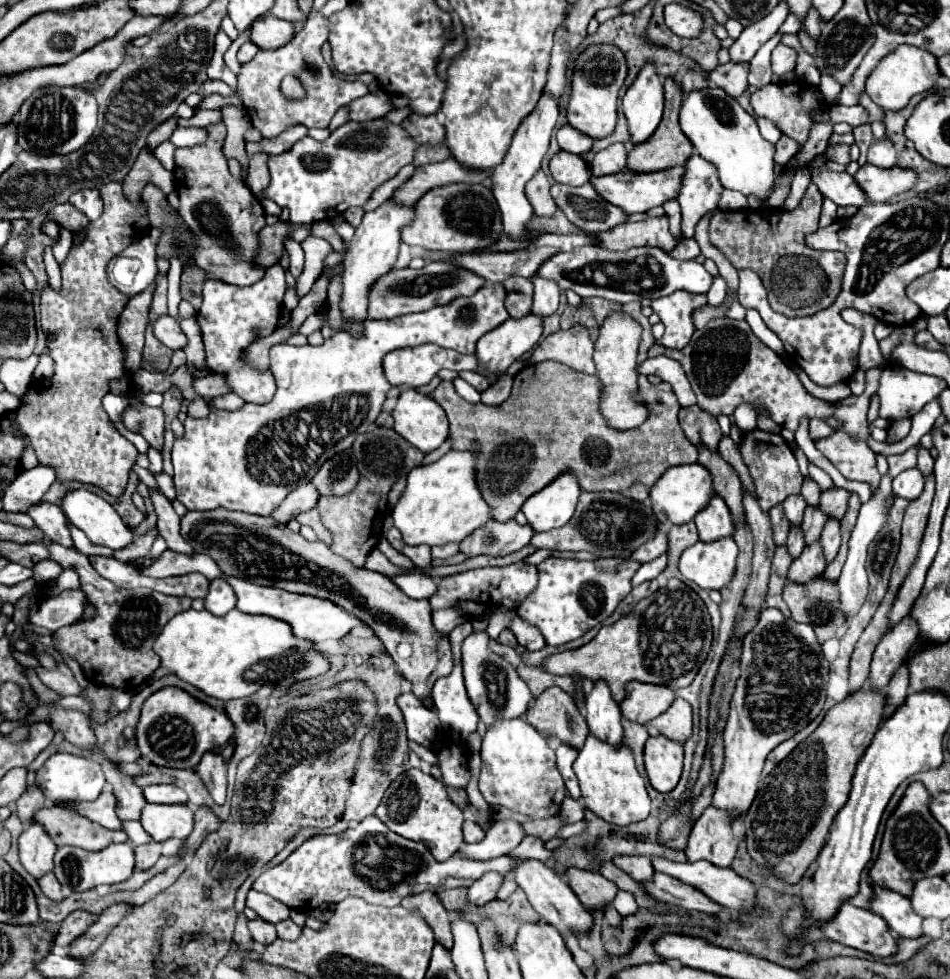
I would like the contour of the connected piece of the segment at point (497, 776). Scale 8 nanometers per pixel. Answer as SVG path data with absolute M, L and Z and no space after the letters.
M524 717L498 719L486 729L482 739L482 771L480 771L480 793L492 807L506 807L516 813L532 815L542 819L554 815L566 795L562 775L556 769L554 749L548 747L546 737L538 733Z

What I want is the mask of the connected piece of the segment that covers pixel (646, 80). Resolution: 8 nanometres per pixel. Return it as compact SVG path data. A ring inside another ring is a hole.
M652 61L646 63L646 67L642 67L642 71L636 75L634 83L628 87L628 91L622 97L622 109L628 119L628 131L632 135L632 143L642 143L656 131L664 111L664 87L660 75L656 73L656 63Z

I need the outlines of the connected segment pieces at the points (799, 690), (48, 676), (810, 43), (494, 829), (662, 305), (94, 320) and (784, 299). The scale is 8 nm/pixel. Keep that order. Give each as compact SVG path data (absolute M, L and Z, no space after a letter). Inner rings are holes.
M764 607L758 615L756 627L742 639L740 677L736 681L736 689L730 701L730 713L724 727L724 767L716 779L712 801L714 807L732 811L734 815L748 811L756 797L760 773L768 753L782 741L802 731L814 717L818 717L826 701L828 679L830 663L822 653L822 645L818 643L814 629L808 623L796 623L794 619L784 617L784 613L776 611L776 607Z
M60 663L58 669L54 669L54 671L48 671L48 669L44 669L44 667L38 667L36 673L38 673L40 681L42 681L46 687L54 689L54 691L56 691L58 695L62 695L62 697L66 697L66 695L82 695L82 687L78 685L78 681L74 679L72 671L70 671L68 665L64 665L64 663Z
M800 29L797 34L802 47L810 54L815 55L817 52L817 43L809 36L805 29Z
M514 819L496 821L488 831L484 841L474 845L464 845L462 853L470 859L496 859L500 855L510 853L524 839L522 825Z
M676 291L668 297L652 301L652 309L660 315L660 321L666 327L666 333L656 343L668 347L676 345L676 349L682 349L694 333L694 323L690 315L696 307L706 305L706 299L706 295L690 295L686 291Z
M108 183L106 187L100 189L102 201L104 201L104 211L96 221L90 221L86 229L86 239L78 245L72 247L68 253L66 263L62 265L62 289L54 291L52 287L44 287L40 291L42 295L42 329L46 333L56 333L56 341L48 345L50 357L54 359L54 375L50 379L38 379L30 385L26 395L20 399L18 407L18 425L24 435L28 435L36 457L44 465L52 465L58 471L58 479L78 479L82 483L96 485L104 489L106 493L118 497L122 495L128 473L136 461L136 447L122 437L118 431L110 427L108 415L102 409L102 397L108 393L108 383L112 379L120 377L130 377L124 367L122 367L122 349L120 341L116 335L116 325L118 317L128 303L128 297L118 293L106 279L106 265L110 257L118 255L122 249L126 249L128 243L138 239L138 235L146 235L150 229L148 217L146 217L146 207L142 205L132 205L126 201L122 193L120 183Z
M810 183L794 211L784 211L784 209L716 211L710 221L710 243L718 247L736 269L752 269L760 275L768 291L768 303L776 313L782 313L786 317L808 317L818 311L824 311L834 303L834 299L842 289L840 287L842 271L846 267L846 257L840 251L814 251L812 247L806 247L806 235L818 229L820 207L822 207L822 193L818 191L818 187L814 187L814 183Z

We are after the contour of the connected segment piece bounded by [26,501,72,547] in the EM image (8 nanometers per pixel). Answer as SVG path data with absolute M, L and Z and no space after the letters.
M34 503L34 507L30 507L30 511L26 511L38 529L42 529L52 541L72 547L72 539L70 539L70 531L66 529L66 515L62 513L62 509L54 503Z

